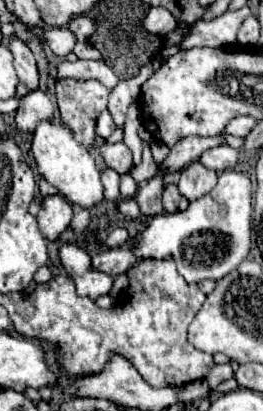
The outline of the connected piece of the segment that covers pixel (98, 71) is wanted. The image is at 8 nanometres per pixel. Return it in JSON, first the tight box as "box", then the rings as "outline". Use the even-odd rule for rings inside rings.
{"box":[57,59,117,87],"outline":[[[75,59],[75,61],[63,61],[59,65],[59,73],[57,73],[59,79],[63,77],[73,77],[73,79],[79,79],[79,81],[85,81],[85,79],[99,79],[105,87],[115,87],[117,85],[117,75],[101,61],[87,61],[87,59]]]}

